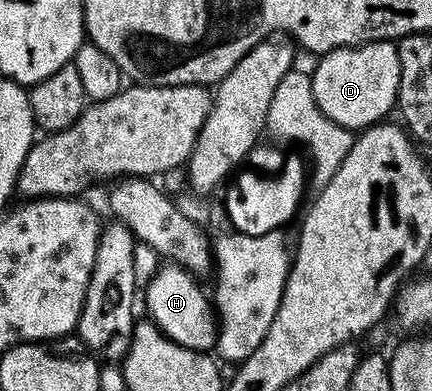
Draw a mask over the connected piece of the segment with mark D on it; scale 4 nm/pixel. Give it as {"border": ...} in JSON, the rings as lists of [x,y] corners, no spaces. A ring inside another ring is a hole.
{"border":[[[366,42],[362,46],[342,46],[321,55],[311,80],[312,92],[320,112],[329,120],[353,132],[361,132],[367,126],[381,123],[389,110],[395,109],[400,88],[400,56],[397,45],[393,42]]]}

